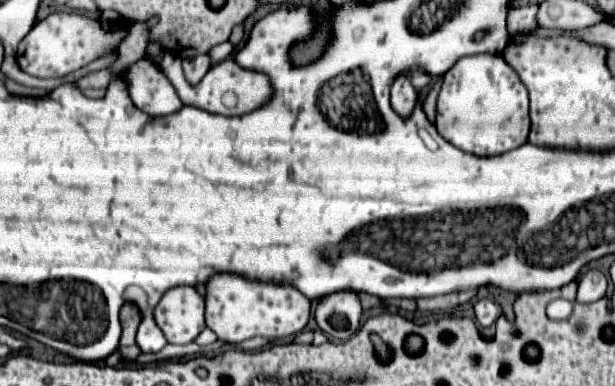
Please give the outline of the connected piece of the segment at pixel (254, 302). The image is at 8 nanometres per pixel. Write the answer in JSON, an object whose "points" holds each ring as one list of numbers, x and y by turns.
{"points":[[216,273,206,283,206,325,224,343,242,343,252,337,282,339,300,333,310,319,310,299,286,283,246,279,238,273]]}

